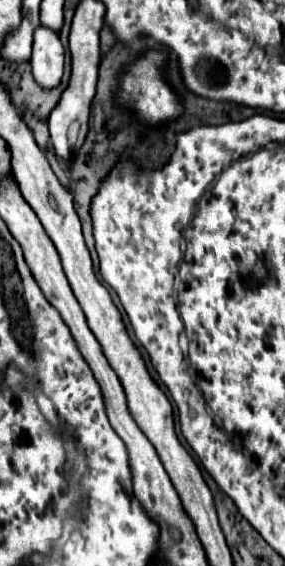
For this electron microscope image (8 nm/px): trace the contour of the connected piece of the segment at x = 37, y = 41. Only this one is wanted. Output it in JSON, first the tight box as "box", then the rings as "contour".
{"box":[32,29,64,89],"contour":[[[50,29],[34,31],[34,47],[32,47],[32,77],[42,89],[54,89],[60,85],[62,67],[64,67],[64,47],[56,33]]]}

